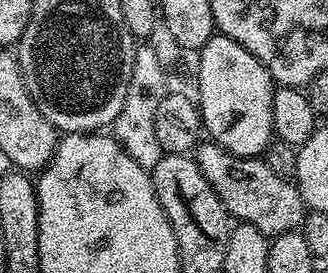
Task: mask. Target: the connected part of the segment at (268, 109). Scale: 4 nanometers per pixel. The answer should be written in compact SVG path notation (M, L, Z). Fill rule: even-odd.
M213 35L200 52L200 94L198 108L200 120L213 142L239 157L259 158L268 142L273 140L272 131L272 90L274 82L266 67L246 47L234 43L234 39L223 35Z

